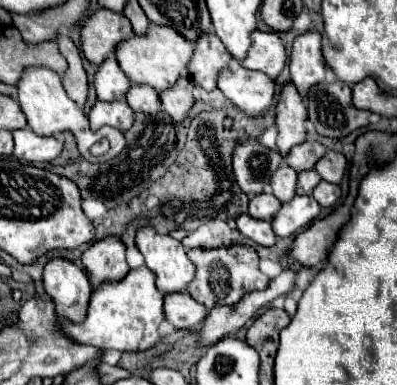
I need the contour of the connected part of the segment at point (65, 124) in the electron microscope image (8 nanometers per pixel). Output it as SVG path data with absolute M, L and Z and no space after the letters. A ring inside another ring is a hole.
M36 67L36 69L26 69L20 83L18 83L18 103L28 119L28 127L42 135L42 137L54 137L58 133L72 133L76 137L76 143L78 143L78 151L82 153L82 157L90 163L106 163L110 159L114 159L118 153L122 153L122 149L126 147L126 139L124 135L114 129L114 127L102 127L98 131L92 131L90 125L88 125L88 115L68 97L68 93L64 91L64 85L62 85L62 77L58 73L54 73L52 69L46 69L46 67ZM102 137L108 137L110 141L110 151L102 157L94 157L90 155L90 147L100 141Z

